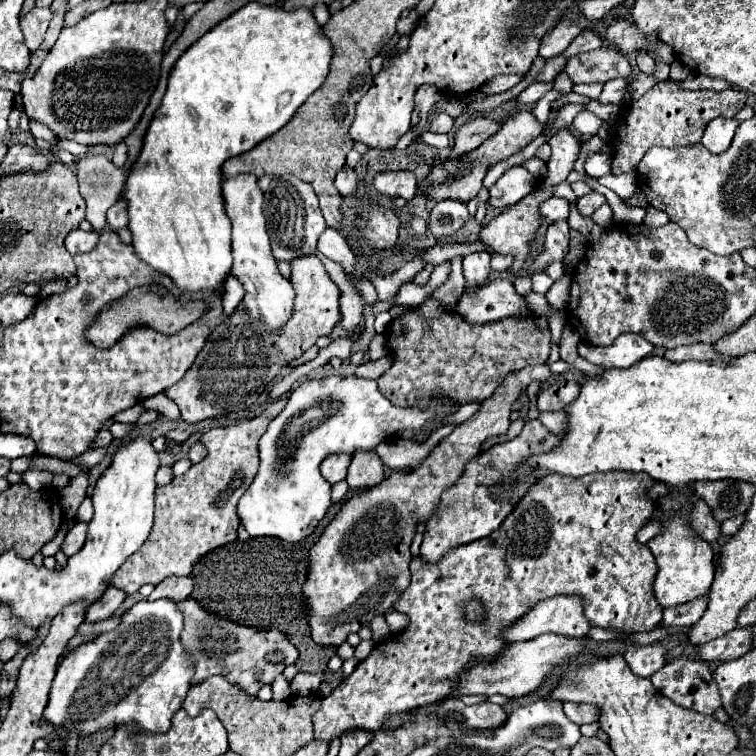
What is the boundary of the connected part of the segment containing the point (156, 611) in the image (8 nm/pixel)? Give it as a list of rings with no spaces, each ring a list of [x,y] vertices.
[[[171,600],[137,602],[131,610],[123,614],[121,624],[113,632],[101,634],[93,642],[81,644],[61,660],[51,684],[43,722],[55,728],[55,734],[61,742],[67,742],[71,732],[81,738],[117,726],[125,726],[129,734],[169,730],[171,718],[181,708],[193,678],[193,662],[189,660],[179,640],[181,630],[183,630],[183,614],[177,610],[175,602]]]

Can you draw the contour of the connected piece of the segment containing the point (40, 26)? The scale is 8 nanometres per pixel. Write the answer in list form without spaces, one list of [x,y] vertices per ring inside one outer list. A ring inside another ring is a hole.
[[[33,8],[29,14],[21,18],[21,30],[25,34],[25,44],[31,52],[35,52],[47,32],[51,20],[51,10],[49,8]]]

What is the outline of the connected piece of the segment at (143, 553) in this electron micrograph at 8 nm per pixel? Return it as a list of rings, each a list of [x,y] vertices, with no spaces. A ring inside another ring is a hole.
[[[287,396],[269,404],[267,410],[253,420],[237,426],[213,428],[203,434],[201,442],[207,446],[207,456],[199,464],[193,464],[183,476],[177,476],[167,486],[159,486],[155,490],[153,530],[141,550],[131,554],[109,580],[109,586],[117,586],[125,594],[133,594],[143,584],[157,586],[167,576],[189,576],[197,560],[209,550],[237,540],[237,528],[241,524],[237,516],[237,502],[257,474],[257,442],[261,434],[265,434],[265,426],[269,426],[285,404]]]

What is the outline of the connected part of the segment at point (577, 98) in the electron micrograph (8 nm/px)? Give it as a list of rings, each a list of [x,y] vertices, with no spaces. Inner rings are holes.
[[[573,91],[569,94],[564,95],[561,99],[553,101],[551,103],[551,108],[560,108],[566,104],[587,104],[590,101],[587,97],[581,96]]]

